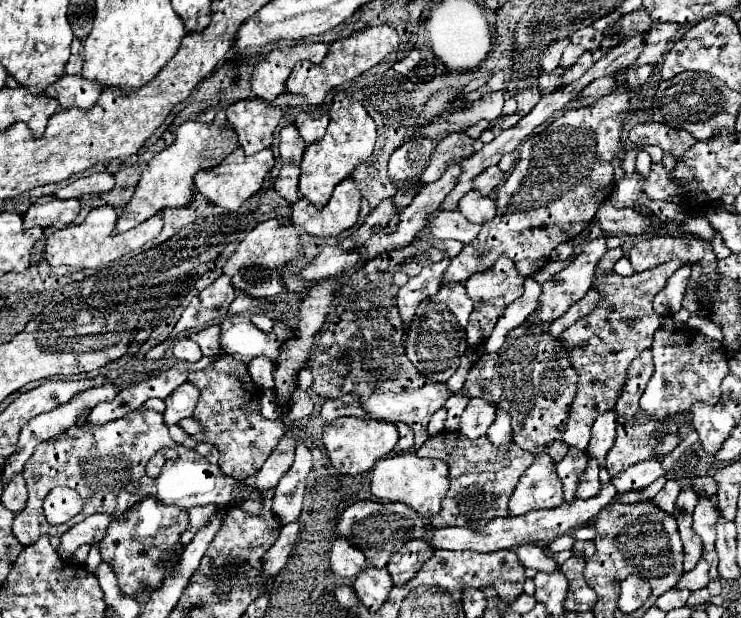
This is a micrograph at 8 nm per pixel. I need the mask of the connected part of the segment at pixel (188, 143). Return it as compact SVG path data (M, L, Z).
M185 121L177 127L177 139L173 145L157 153L145 171L141 173L141 179L135 187L135 193L127 207L121 211L115 233L129 231L137 227L139 223L147 221L149 217L157 215L165 207L185 207L193 199L195 187L193 187L193 175L199 171L207 171L209 167L217 167L231 151L237 149L237 135L229 131L229 127L213 127L207 123L197 121Z

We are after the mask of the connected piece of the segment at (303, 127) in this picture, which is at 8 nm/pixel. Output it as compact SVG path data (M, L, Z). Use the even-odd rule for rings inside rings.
M299 113L297 119L295 119L295 125L299 129L299 135L301 139L305 141L305 147L315 143L317 139L321 139L321 135L325 133L327 129L327 123L329 123L329 117L327 113L321 117L321 119L313 119L309 113Z

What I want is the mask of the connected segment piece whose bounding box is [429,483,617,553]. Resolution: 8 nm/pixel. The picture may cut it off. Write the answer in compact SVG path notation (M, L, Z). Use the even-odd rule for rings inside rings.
M605 483L605 485L601 485L601 491L595 497L591 497L591 499L573 499L571 503L563 501L561 505L557 505L553 509L529 511L529 513L525 513L521 517L499 517L499 519L489 521L483 531L479 531L479 529L477 531L469 531L465 527L445 527L441 531L435 531L433 537L429 539L429 543L433 543L435 549L451 549L451 551L469 549L469 551L479 551L479 553L511 549L511 547L525 545L525 543L535 543L535 545L541 543L541 547L545 547L553 539L569 533L573 527L579 527L579 525L591 521L603 507L613 503L615 495L617 495L615 485L613 483Z

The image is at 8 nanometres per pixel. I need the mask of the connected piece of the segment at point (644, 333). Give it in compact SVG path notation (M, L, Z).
M667 263L665 267L657 267L653 271L635 273L633 277L621 277L613 271L595 269L591 287L601 297L597 307L559 335L559 341L569 353L569 361L579 377L577 393L569 405L569 417L561 435L567 445L585 451L591 437L591 425L597 415L615 407L615 401L627 381L629 363L637 359L641 351L651 347L653 333L661 327L661 315L651 305L653 297L665 287L665 281L679 267L679 263Z

